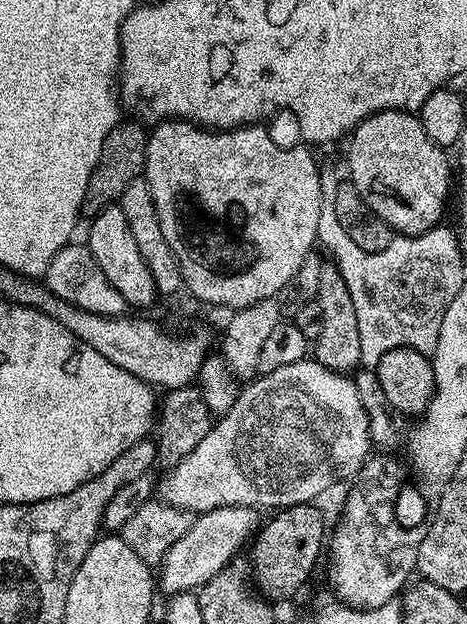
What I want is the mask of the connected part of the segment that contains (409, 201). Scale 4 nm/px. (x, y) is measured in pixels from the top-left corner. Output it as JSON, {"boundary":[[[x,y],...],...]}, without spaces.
{"boundary":[[[377,112],[373,116],[368,116],[362,124],[353,129],[347,143],[349,143],[348,179],[355,186],[355,190],[359,190],[359,194],[363,194],[363,202],[367,202],[367,206],[371,206],[371,210],[375,210],[375,214],[379,214],[379,218],[383,218],[383,222],[387,222],[387,226],[392,228],[394,233],[402,236],[421,235],[442,223],[441,215],[444,214],[445,203],[449,200],[449,160],[445,157],[448,155],[446,149],[439,147],[435,142],[431,142],[431,138],[427,138],[427,134],[421,125],[420,115],[411,112]]]}

